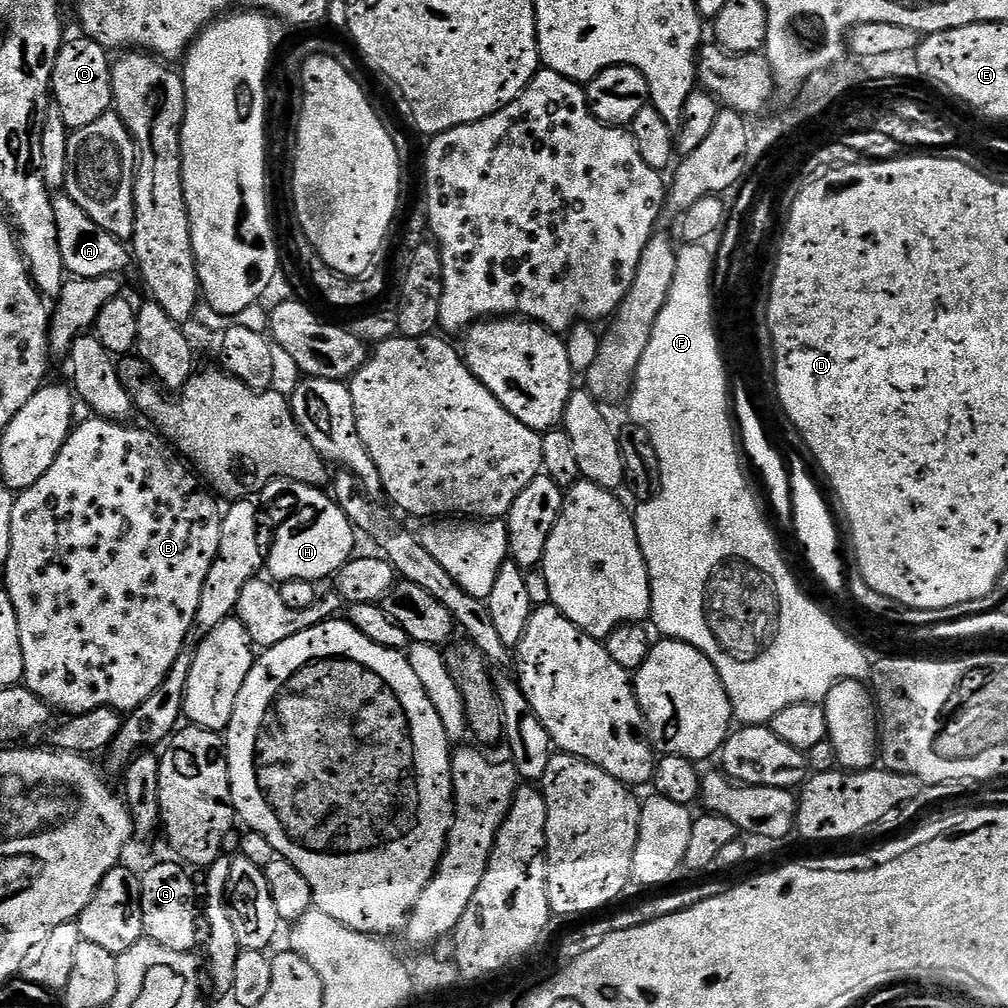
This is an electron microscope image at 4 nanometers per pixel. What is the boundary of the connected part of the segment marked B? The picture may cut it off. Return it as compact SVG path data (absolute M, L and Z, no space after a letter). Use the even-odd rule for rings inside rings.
M88 419L92 420L85 424L77 423L69 432L68 441L54 458L54 466L50 466L50 470L46 470L46 474L42 474L34 486L15 497L12 505L10 554L2 564L3 587L18 618L18 634L24 659L23 683L26 687L38 694L38 698L42 698L49 708L61 708L68 712L64 714L79 714L99 708L114 708L121 714L127 714L146 702L146 698L150 698L150 694L162 686L166 674L170 674L170 666L174 666L186 642L186 634L194 622L194 613L198 610L198 598L202 598L202 582L206 582L206 574L210 574L210 566L218 554L222 508L216 505L215 498L200 485L201 477L176 457L177 449L172 449L165 437L147 427L124 428L128 426L120 422Z

